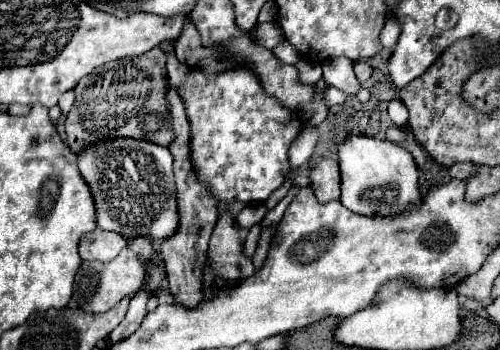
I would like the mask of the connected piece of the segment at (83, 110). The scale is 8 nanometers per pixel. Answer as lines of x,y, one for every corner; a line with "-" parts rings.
154,47
152,51
140,57
128,57
98,67
94,73
84,77
74,89
76,101
66,117
68,147
76,153
88,147
90,143
116,137
148,139
152,143
168,147
174,139
174,131
170,129
166,89
166,51
160,47

